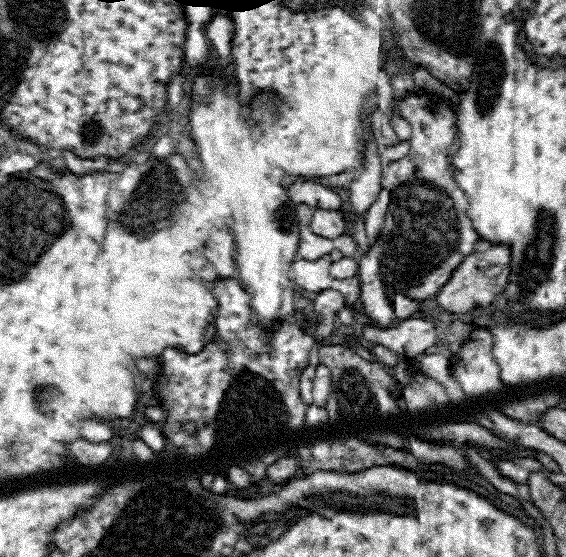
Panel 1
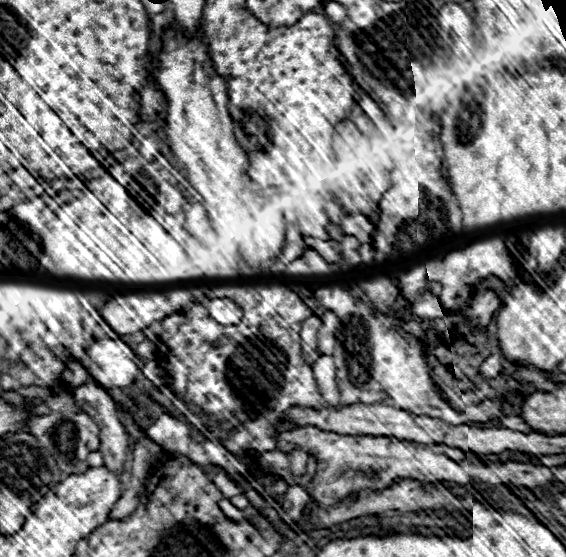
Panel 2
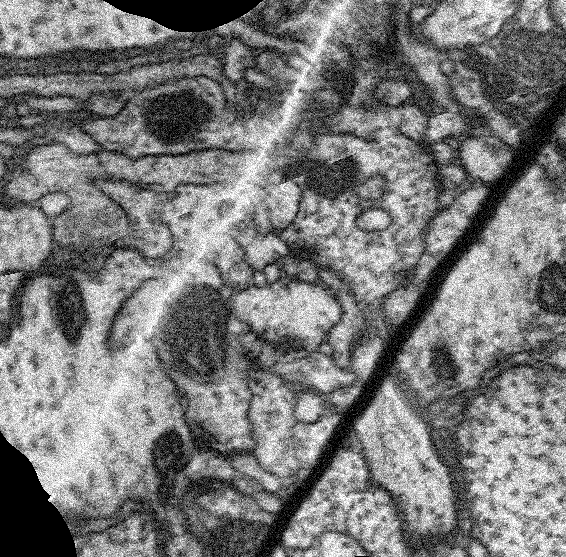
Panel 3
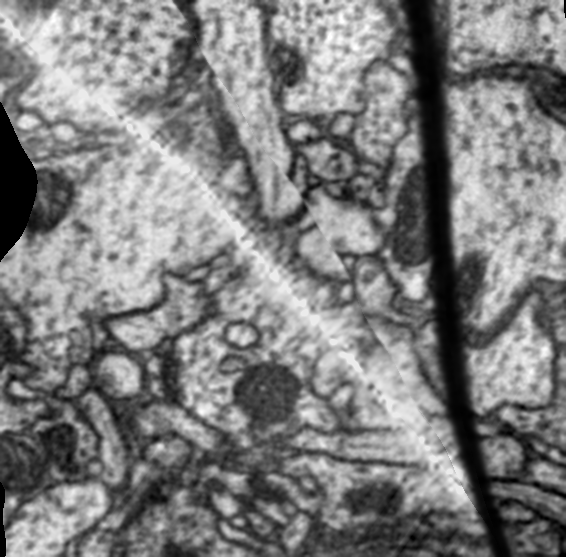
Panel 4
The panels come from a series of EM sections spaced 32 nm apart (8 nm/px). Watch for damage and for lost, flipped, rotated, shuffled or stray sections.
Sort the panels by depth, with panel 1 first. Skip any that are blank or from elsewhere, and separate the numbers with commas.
1, 2, 4, 3

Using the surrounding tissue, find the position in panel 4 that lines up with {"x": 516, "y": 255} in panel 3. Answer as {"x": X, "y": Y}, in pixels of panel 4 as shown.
{"x": 77, "y": 239}

